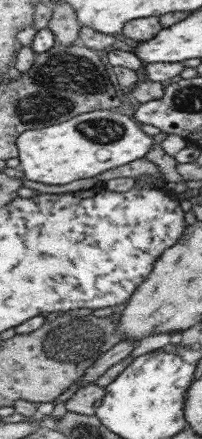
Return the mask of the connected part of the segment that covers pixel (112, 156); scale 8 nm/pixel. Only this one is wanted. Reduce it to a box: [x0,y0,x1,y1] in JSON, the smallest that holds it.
[16,110,153,185]

